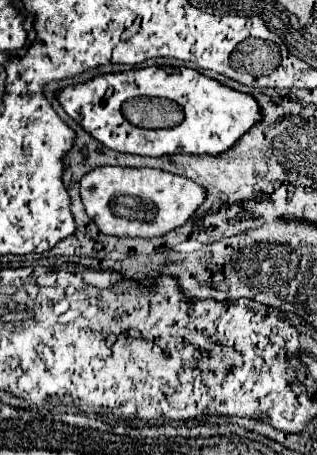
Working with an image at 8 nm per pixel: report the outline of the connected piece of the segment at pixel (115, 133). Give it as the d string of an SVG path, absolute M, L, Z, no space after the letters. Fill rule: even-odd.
M142 68L120 74L104 74L94 80L64 88L58 100L66 114L74 118L88 134L110 150L138 156L166 156L166 154L210 154L218 156L236 146L236 142L250 132L252 126L262 122L262 110L250 94L236 92L196 70L178 68L168 72L164 68ZM136 96L158 96L178 102L184 108L184 124L170 130L144 130L136 128L122 114L122 104Z

